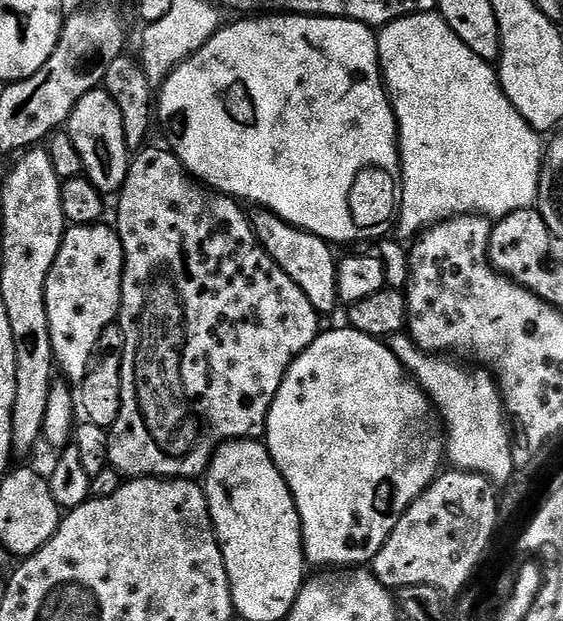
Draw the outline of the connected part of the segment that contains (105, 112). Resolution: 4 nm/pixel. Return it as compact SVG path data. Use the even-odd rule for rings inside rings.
M100 87L89 91L75 104L67 117L65 133L73 152L80 157L82 172L87 180L100 193L114 194L121 184L121 169L115 165L124 164L122 145L125 145L125 141L119 108L113 103L106 89Z

